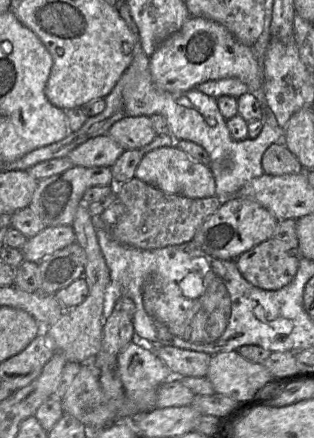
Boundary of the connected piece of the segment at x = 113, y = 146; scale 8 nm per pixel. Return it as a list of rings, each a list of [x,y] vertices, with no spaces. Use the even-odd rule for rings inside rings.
[[[106,134],[80,144],[66,157],[75,166],[111,168],[124,151],[120,144]]]

